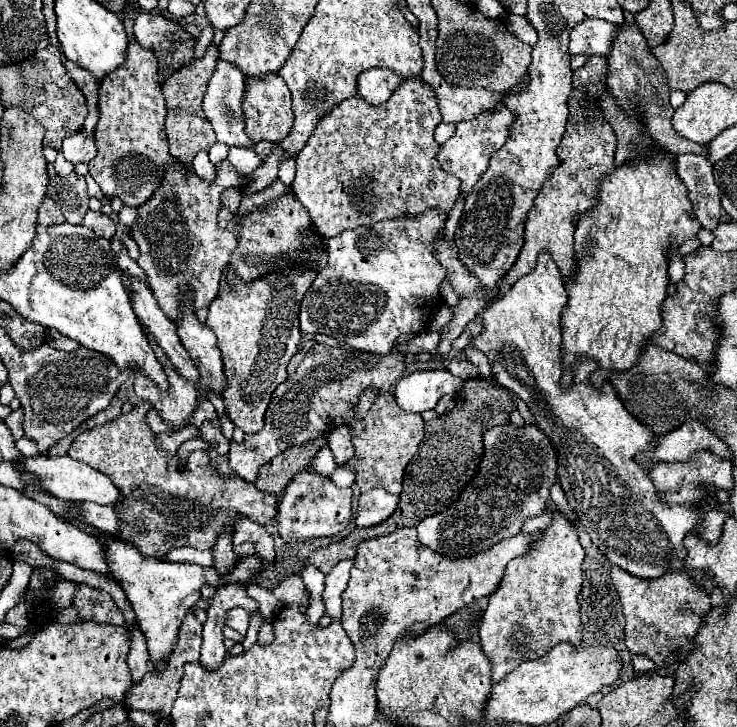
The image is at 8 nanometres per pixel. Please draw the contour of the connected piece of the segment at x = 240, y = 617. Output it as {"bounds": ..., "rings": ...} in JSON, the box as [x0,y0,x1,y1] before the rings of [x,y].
{"bounds":[226,607,248,635],"rings":[[[242,607],[230,609],[230,611],[226,613],[226,625],[244,635],[246,629],[248,629],[248,611],[244,611]]]}

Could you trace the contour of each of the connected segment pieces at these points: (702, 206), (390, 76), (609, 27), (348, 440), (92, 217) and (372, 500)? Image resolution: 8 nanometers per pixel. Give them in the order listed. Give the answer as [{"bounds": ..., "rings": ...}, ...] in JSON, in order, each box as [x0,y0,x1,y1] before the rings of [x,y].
[{"bounds":[678,153,720,229],"rings":[[[684,153],[678,159],[678,175],[688,187],[688,199],[704,229],[714,229],[720,221],[720,191],[712,177],[712,163],[704,155]]]},{"bounds":[358,69,402,105],"rings":[[[368,69],[358,77],[358,95],[370,105],[382,105],[400,83],[402,79],[388,69]]]},{"bounds":[570,19,618,55],"rings":[[[584,19],[570,31],[570,55],[610,55],[618,27],[602,19]]]},{"bounds":[327,427,354,466],"rings":[[[334,427],[327,435],[328,446],[330,447],[338,466],[346,463],[354,455],[352,444],[352,431],[350,427]]]},{"bounds":[84,211,116,239],"rings":[[[88,211],[86,217],[84,217],[84,223],[86,227],[92,227],[96,235],[104,237],[104,239],[112,239],[114,233],[116,233],[116,223],[114,219],[110,219],[106,213],[102,211]]]},{"bounds":[356,489,398,527],"rings":[[[376,489],[362,493],[358,499],[358,513],[356,513],[356,527],[370,527],[378,525],[388,519],[398,505],[398,495],[388,491]]]}]

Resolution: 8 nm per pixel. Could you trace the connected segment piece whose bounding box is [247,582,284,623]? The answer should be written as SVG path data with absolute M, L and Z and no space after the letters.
M248 582L247 593L248 596L254 598L258 601L258 603L260 603L259 610L261 611L262 615L264 615L264 618L267 619L267 622L272 623L274 621L272 619L275 618L274 611L276 609L276 606L279 604L279 607L277 607L277 609L280 609L284 604L281 604L275 598L275 596L273 596L270 590L261 588L259 585L253 582Z

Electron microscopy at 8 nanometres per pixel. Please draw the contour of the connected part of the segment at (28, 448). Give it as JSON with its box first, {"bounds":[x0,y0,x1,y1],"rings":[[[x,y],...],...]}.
{"bounds":[16,437,40,457],"rings":[[[28,437],[18,439],[18,441],[16,441],[16,447],[18,447],[18,451],[20,451],[24,457],[36,457],[36,455],[40,455],[36,441],[32,441],[32,439],[28,439]]]}

